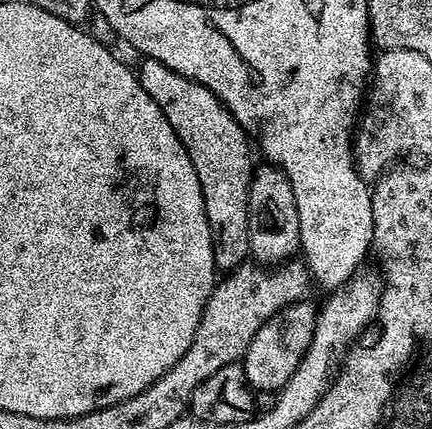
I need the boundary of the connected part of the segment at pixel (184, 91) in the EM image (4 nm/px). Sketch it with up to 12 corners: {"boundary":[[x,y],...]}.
{"boundary":[[140,60],[179,137],[218,268],[250,258],[250,136],[203,85]]}

